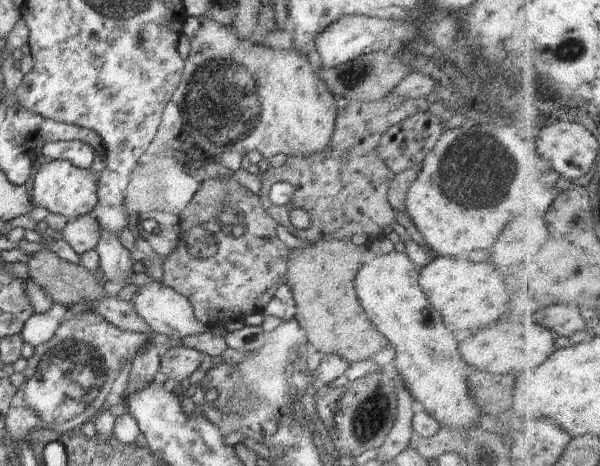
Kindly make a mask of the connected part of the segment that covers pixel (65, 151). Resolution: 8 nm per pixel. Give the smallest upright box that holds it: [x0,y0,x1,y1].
[39,140,96,169]

